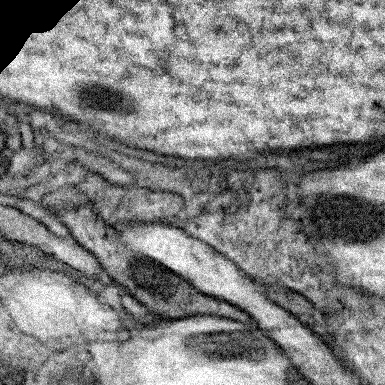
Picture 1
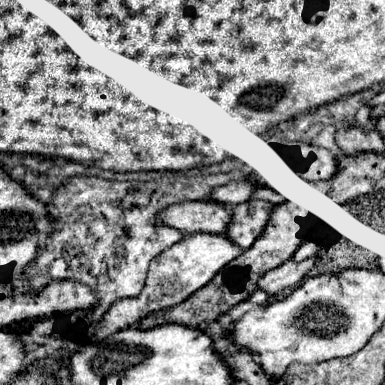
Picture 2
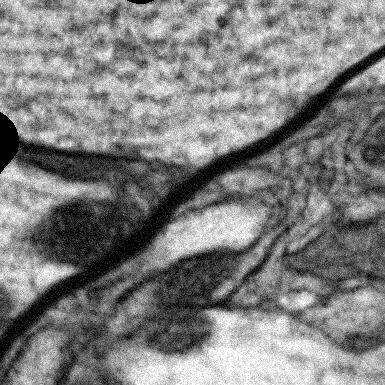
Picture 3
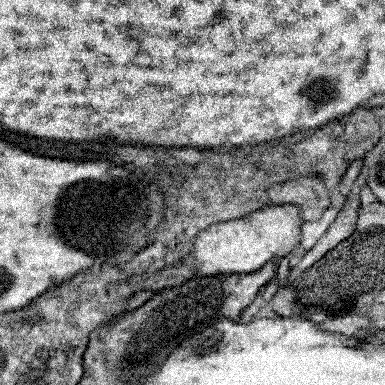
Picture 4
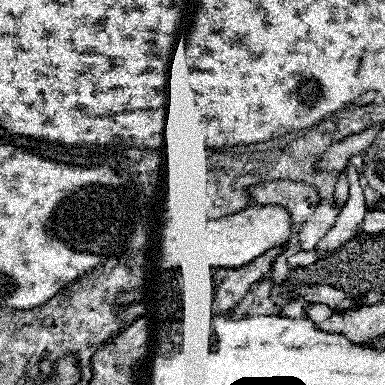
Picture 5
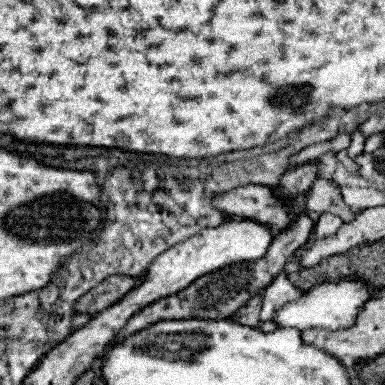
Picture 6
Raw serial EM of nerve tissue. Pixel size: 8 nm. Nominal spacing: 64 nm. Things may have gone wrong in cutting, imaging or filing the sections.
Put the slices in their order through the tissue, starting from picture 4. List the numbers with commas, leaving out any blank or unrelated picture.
4, 5, 3, 6, 1, 2

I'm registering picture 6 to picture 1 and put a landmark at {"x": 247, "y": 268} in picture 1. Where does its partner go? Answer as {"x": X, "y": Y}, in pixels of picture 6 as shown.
{"x": 137, "y": 268}

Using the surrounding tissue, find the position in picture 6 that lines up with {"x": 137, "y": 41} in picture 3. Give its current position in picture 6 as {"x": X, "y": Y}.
{"x": 128, "y": 30}

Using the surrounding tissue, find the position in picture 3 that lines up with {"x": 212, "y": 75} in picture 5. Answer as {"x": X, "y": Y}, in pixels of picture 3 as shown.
{"x": 230, "y": 91}

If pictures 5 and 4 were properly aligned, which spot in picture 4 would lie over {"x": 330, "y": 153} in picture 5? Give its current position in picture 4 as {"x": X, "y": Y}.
{"x": 333, "y": 155}

